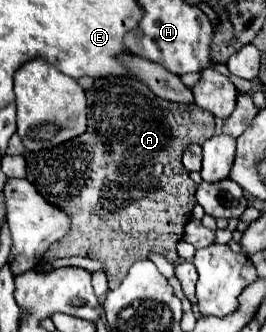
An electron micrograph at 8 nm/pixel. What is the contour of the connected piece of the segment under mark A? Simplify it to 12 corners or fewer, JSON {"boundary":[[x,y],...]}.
{"boundary":[[130,77],[86,91],[88,129],[26,155],[72,221],[74,255],[118,287],[176,245],[196,203],[182,165],[216,125]]}

